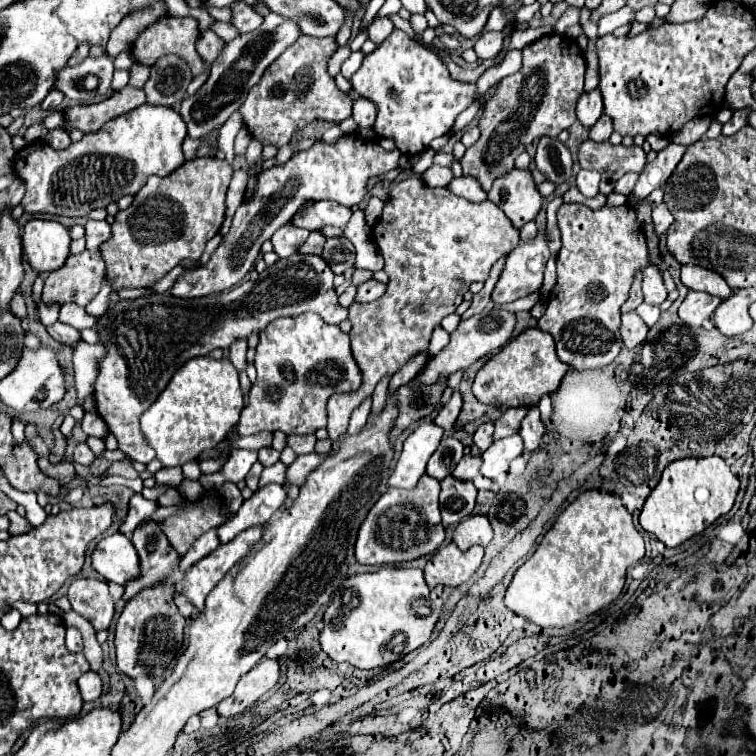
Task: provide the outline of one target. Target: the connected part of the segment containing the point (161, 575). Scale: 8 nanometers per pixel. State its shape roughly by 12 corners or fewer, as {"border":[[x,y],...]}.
{"border":[[144,522],[130,540],[142,578],[130,582],[124,600],[172,580],[180,554],[160,522]]}

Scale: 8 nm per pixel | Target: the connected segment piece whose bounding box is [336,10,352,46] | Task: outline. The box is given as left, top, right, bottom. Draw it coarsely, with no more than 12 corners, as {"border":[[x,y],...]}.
{"border":[[346,10],[348,22],[336,34],[338,46],[346,46],[350,40],[352,14]]}

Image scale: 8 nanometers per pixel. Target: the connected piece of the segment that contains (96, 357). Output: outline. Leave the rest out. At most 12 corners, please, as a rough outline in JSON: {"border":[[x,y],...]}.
{"border":[[100,344],[74,348],[78,404],[94,390],[98,364],[106,356]]}

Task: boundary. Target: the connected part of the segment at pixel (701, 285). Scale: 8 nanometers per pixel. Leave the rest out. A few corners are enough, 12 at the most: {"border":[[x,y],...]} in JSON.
{"border":[[682,266],[680,278],[690,290],[722,300],[734,292],[718,272]]}

